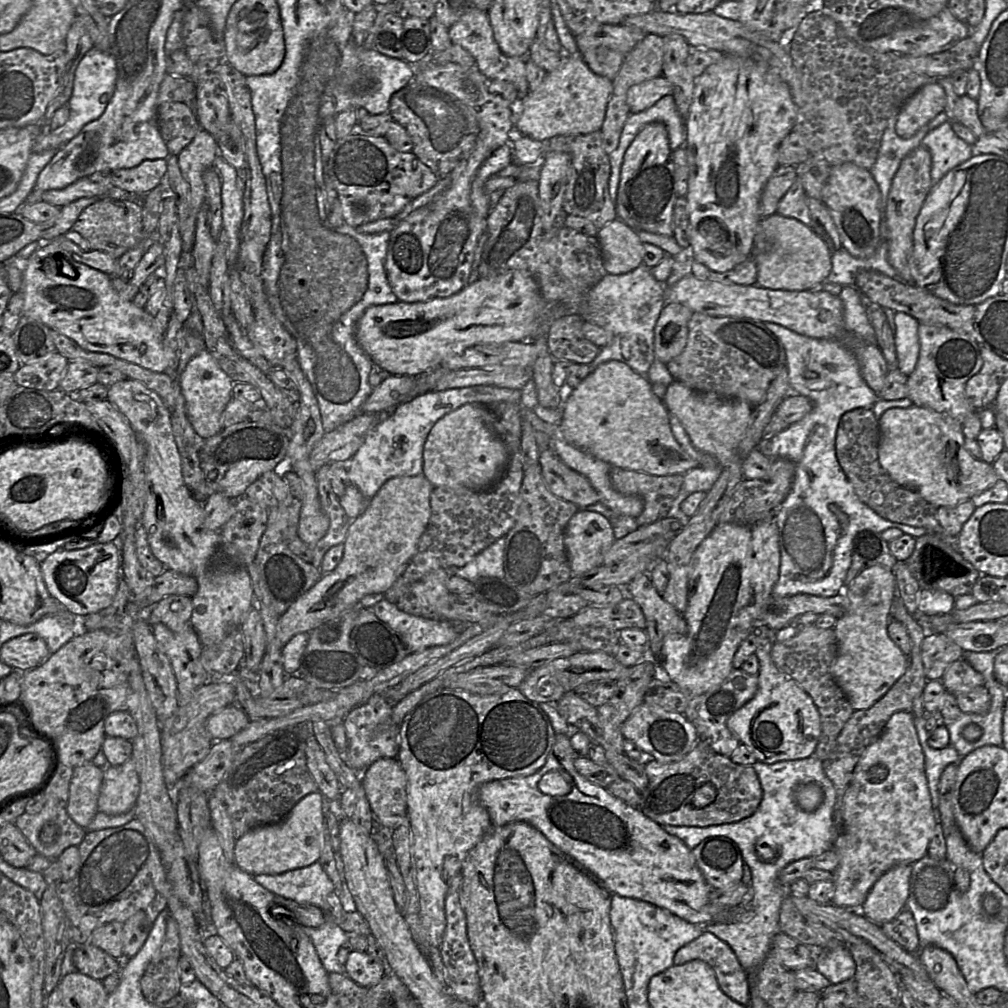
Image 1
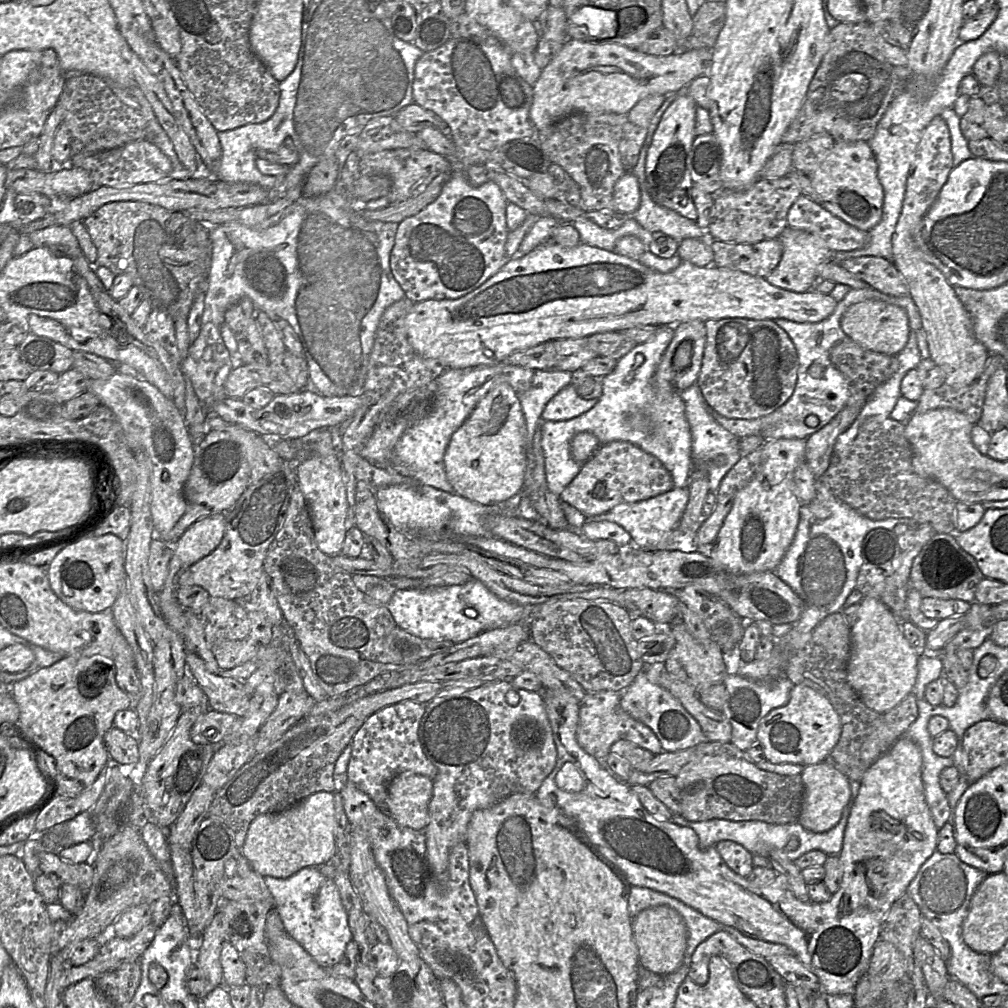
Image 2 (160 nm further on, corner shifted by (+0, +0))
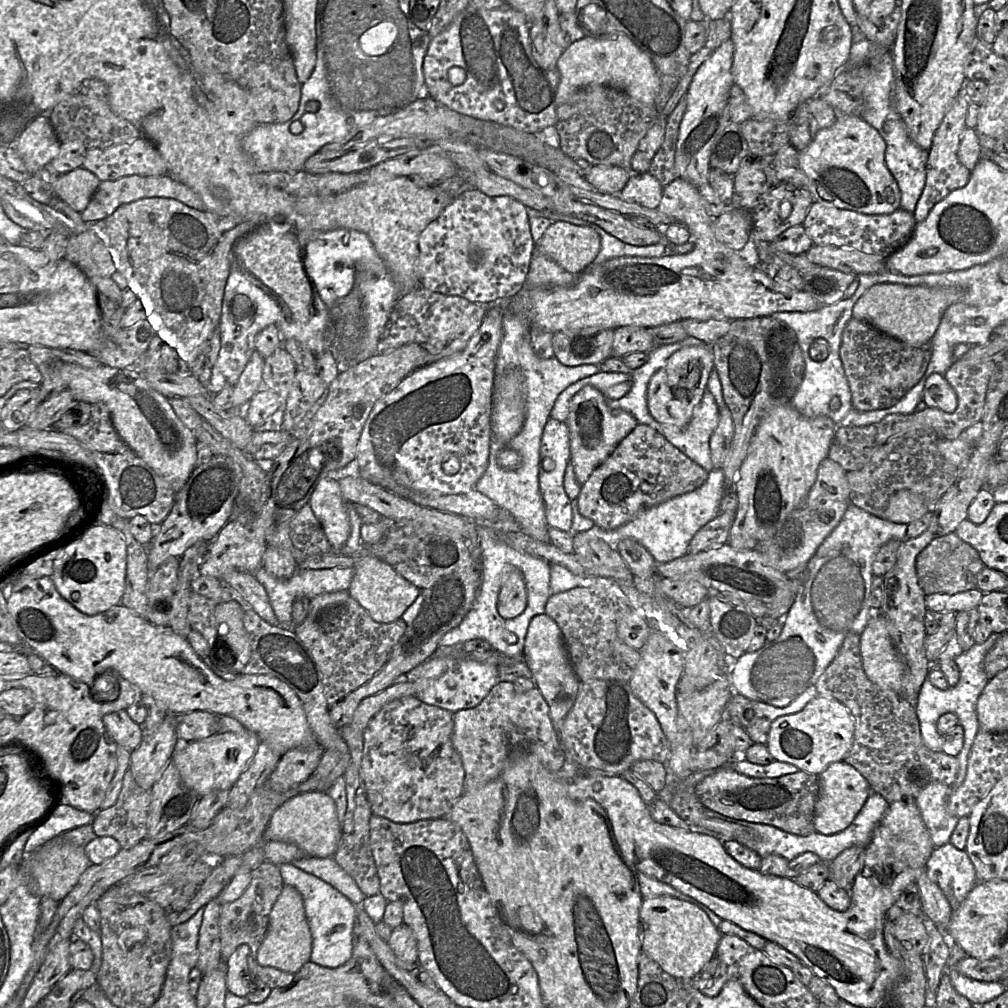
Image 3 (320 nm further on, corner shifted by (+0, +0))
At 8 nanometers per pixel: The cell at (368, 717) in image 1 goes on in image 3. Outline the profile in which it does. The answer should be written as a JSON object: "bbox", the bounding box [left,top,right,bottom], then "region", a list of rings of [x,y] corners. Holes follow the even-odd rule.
{"bbox":[360,695,465,823],"region":[[[414,695],[386,703],[363,731],[360,777],[372,813],[397,823],[448,818],[464,794],[465,770],[452,744],[454,712],[428,704]]]}

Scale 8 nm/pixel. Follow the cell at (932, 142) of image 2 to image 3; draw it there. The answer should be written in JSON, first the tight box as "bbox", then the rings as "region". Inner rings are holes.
{"bbox":[913,91,971,223],"region":[[[961,91],[948,109],[939,127],[933,136],[932,145],[928,150],[926,163],[926,183],[923,192],[913,211],[917,223],[922,222],[930,210],[939,201],[944,199],[952,191],[964,187],[970,178],[971,171],[962,165],[958,159],[958,149],[961,136],[966,127],[966,117],[970,100],[964,91]]]}

